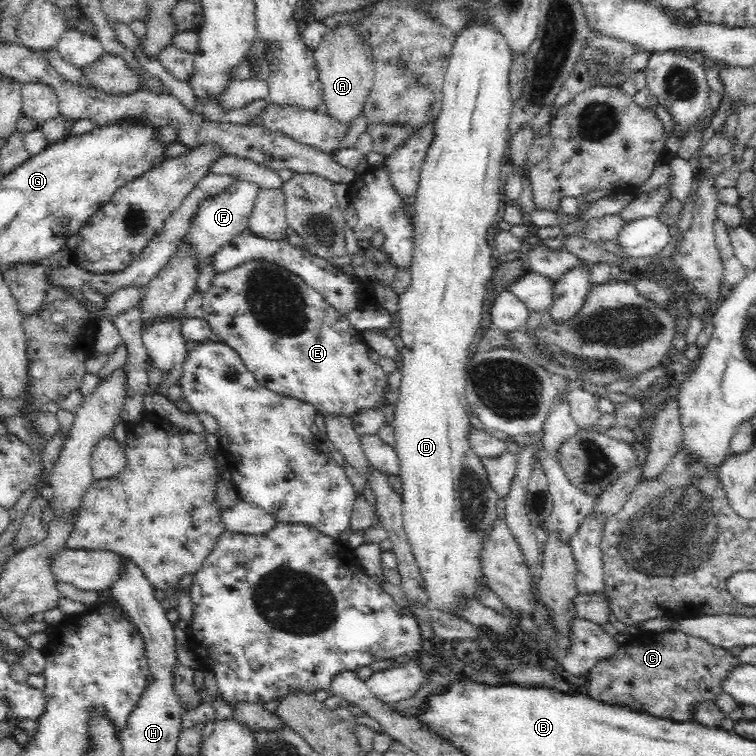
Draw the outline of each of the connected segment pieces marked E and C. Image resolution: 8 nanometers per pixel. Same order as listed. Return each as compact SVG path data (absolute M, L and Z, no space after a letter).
M246 262L237 269L228 270L222 274L216 274L212 279L210 289L205 292L202 302L202 311L204 312L203 320L208 322L212 333L220 338L219 342L227 344L232 348L246 366L246 369L257 379L263 387L273 390L276 394L286 395L290 398L296 398L300 402L306 402L312 405L319 414L323 416L344 416L346 418L354 418L354 414L361 413L362 410L384 410L384 406L388 406L389 402L393 402L395 391L390 387L388 376L382 370L382 366L370 360L369 347L364 342L362 334L354 326L350 325L346 315L341 314L333 308L322 294L319 294L314 288L306 284L302 278L288 272L281 266L268 264L268 262Z
M642 631L635 636L628 635L624 644L610 657L600 660L585 675L576 676L575 682L580 693L604 704L651 714L676 722L696 722L694 706L704 701L715 701L722 694L722 682L732 670L742 663L729 650L718 648L700 640L697 636L682 634L678 631Z

